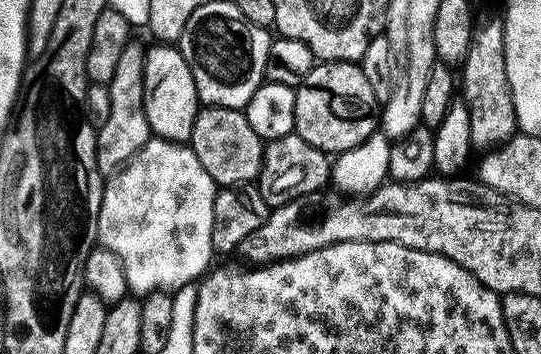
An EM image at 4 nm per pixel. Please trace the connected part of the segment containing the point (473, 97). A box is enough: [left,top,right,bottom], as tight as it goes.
[462,23,517,150]

